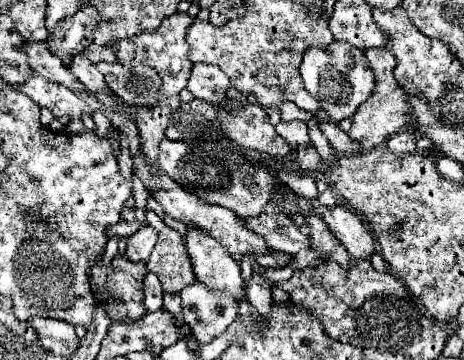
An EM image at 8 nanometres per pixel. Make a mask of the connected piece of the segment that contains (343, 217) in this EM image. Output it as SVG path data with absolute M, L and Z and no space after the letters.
M310 200L310 206L318 208L318 214L322 214L324 222L330 226L330 232L344 244L352 258L370 260L370 256L376 252L376 242L372 232L356 214L342 206L336 206L334 210L324 208L318 204L318 200Z

